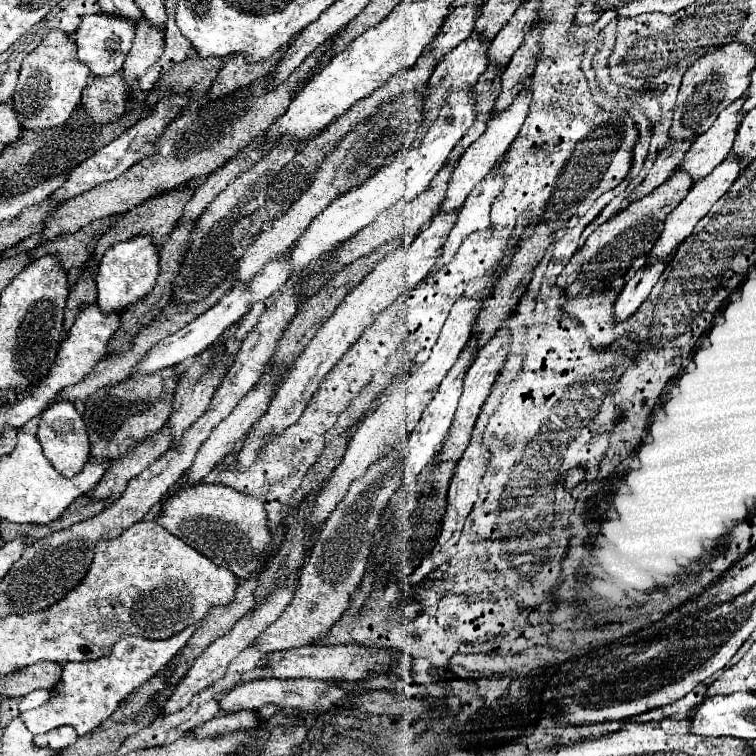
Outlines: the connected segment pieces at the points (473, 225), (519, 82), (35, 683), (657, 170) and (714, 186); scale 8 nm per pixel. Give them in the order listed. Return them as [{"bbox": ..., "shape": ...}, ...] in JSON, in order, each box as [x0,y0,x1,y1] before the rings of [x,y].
[{"bbox":[430,167,502,275],"shape":[[[494,167],[474,187],[474,191],[468,195],[466,203],[462,205],[462,209],[458,213],[458,219],[456,219],[456,223],[454,223],[454,227],[452,227],[452,231],[450,231],[450,235],[448,235],[444,247],[442,247],[442,253],[440,253],[440,257],[436,259],[436,265],[430,271],[432,275],[454,259],[462,241],[470,233],[474,233],[478,229],[486,229],[490,225],[490,205],[492,205],[494,197],[500,193],[500,189],[502,189],[502,179],[500,179],[498,169]]]},{"bbox":[490,27,538,119],"shape":[[[534,27],[522,41],[522,45],[518,47],[518,51],[512,55],[512,61],[508,63],[508,69],[502,71],[500,83],[500,95],[496,97],[496,109],[490,113],[490,119],[494,119],[494,115],[498,115],[500,111],[504,111],[508,105],[512,105],[514,97],[522,91],[522,87],[526,87],[528,77],[532,75],[534,69],[534,61],[538,55],[538,27]]]},{"bbox":[4,661,62,697],"shape":[[[46,661],[40,665],[30,665],[28,669],[16,673],[16,677],[8,677],[8,681],[4,681],[4,693],[8,693],[8,697],[24,697],[36,689],[50,691],[60,681],[60,673],[62,665],[58,663]]]},{"bbox":[626,139,692,203],"shape":[[[692,139],[690,141],[682,141],[682,143],[668,143],[668,147],[662,149],[660,155],[656,157],[656,161],[654,161],[650,173],[644,177],[644,181],[628,195],[626,203],[634,203],[636,199],[652,193],[656,189],[656,185],[662,185],[672,175],[672,171],[676,169],[676,165],[682,159],[682,153],[688,151],[690,143],[692,143]]]},{"bbox":[646,155,742,263],"shape":[[[728,155],[728,157],[724,159],[724,163],[720,163],[708,177],[704,177],[704,179],[698,181],[698,183],[694,183],[692,189],[690,189],[690,193],[686,195],[686,199],[684,199],[676,209],[672,209],[672,213],[668,213],[668,217],[666,217],[666,221],[664,221],[664,227],[662,227],[662,233],[658,235],[654,247],[650,249],[650,253],[648,253],[648,257],[646,257],[646,263],[648,263],[648,261],[658,261],[658,259],[668,257],[668,255],[678,247],[678,243],[682,243],[682,241],[692,233],[694,225],[708,213],[708,209],[730,189],[732,181],[736,181],[736,177],[740,175],[740,171],[742,171],[742,165],[740,165],[732,155]]]}]

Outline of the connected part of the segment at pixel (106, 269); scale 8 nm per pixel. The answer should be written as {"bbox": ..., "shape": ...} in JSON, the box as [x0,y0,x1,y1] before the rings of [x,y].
{"bbox":[96,235,158,315],"shape":[[[146,235],[132,237],[130,241],[116,243],[112,249],[108,249],[98,265],[98,275],[96,275],[96,287],[98,287],[98,309],[108,315],[108,313],[122,313],[130,305],[138,303],[146,295],[152,293],[158,277],[158,255],[156,247],[150,243]]]}

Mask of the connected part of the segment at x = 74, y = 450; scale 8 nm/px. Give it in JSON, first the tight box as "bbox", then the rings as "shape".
{"bbox":[38,401,90,479],"shape":[[[66,401],[52,403],[48,409],[42,411],[40,427],[38,427],[38,441],[40,441],[48,461],[66,479],[72,479],[74,475],[78,475],[82,471],[82,467],[86,465],[86,461],[90,459],[90,443],[88,443],[86,425],[72,403],[66,403]]]}

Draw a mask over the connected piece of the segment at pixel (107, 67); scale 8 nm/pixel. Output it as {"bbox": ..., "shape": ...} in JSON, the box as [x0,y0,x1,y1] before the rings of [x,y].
{"bbox":[74,15,136,77],"shape":[[[86,15],[74,35],[80,63],[84,63],[94,77],[110,77],[114,73],[122,71],[124,61],[126,61],[130,47],[132,47],[134,31],[136,31],[136,27],[132,25],[132,21],[124,21],[120,17]]]}

